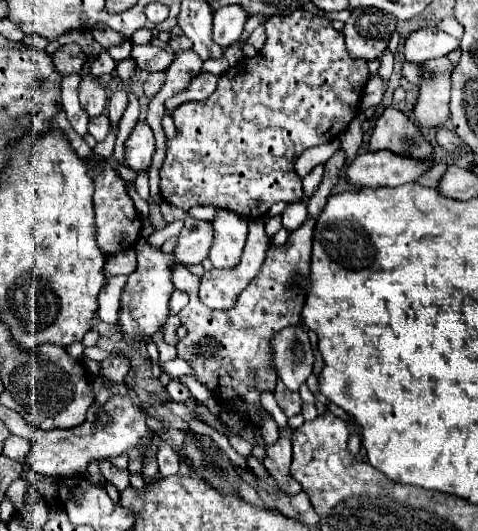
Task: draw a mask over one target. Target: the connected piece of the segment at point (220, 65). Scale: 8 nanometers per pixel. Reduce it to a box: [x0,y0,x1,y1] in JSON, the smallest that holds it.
[203,57,229,75]

